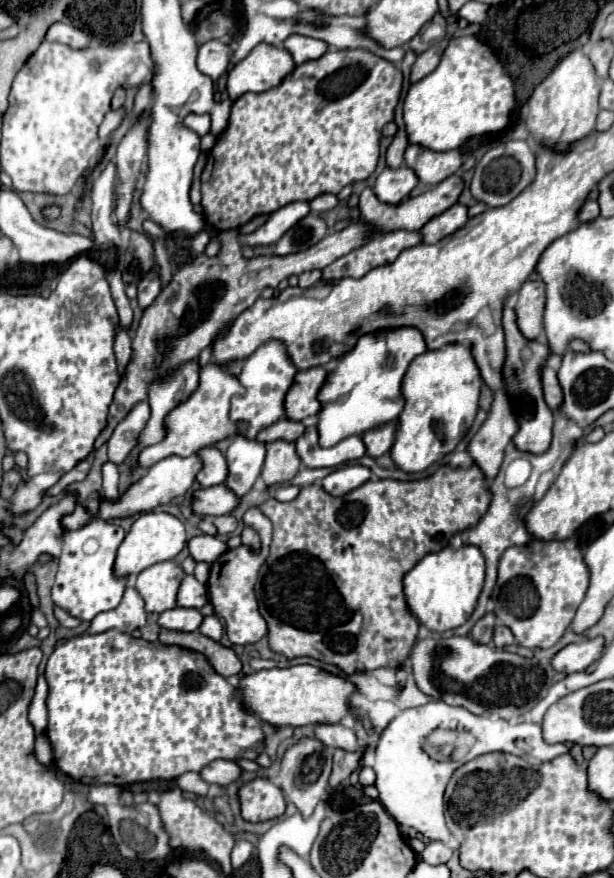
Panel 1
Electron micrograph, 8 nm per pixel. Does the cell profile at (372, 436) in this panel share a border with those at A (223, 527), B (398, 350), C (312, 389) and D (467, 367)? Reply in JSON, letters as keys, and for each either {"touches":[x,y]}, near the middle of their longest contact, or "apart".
{"A":"apart","B":{"touches":[380,425]},"C":"apart","D":{"touches":[395,435]}}

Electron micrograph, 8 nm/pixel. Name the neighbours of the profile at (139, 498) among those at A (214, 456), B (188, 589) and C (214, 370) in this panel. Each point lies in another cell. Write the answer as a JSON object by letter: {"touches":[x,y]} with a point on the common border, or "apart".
{"A":{"touches":[202,465]},"B":"apart","C":{"touches":[172,455]}}

